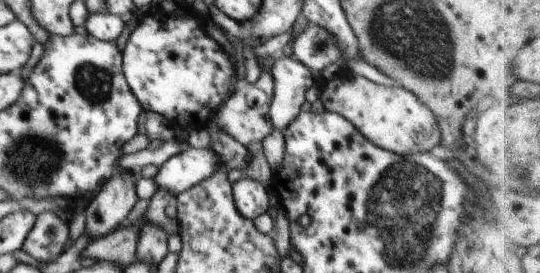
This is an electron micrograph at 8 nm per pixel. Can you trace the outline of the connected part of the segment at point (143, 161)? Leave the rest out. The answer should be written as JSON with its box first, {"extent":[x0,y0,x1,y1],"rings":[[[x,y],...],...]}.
{"extent":[118,141,180,174],"rings":[[[175,141],[163,142],[163,145],[158,149],[147,147],[144,150],[138,151],[134,154],[123,154],[118,160],[118,167],[121,170],[129,170],[134,174],[141,171],[146,165],[155,164],[162,166],[168,159],[177,155],[180,149],[180,143]]]}

